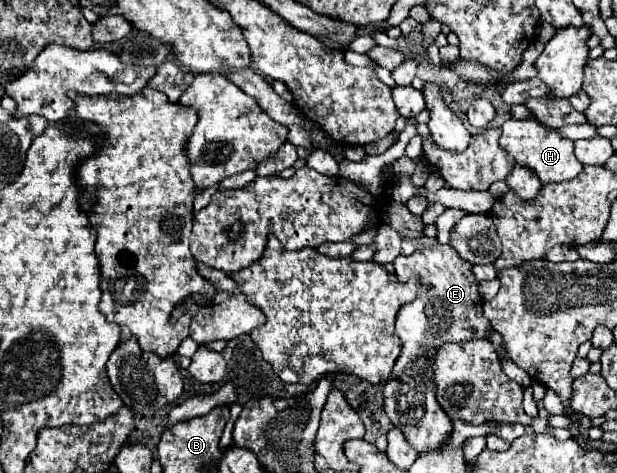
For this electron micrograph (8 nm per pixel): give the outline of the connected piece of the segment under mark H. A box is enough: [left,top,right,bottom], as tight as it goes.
[501,119,583,183]

